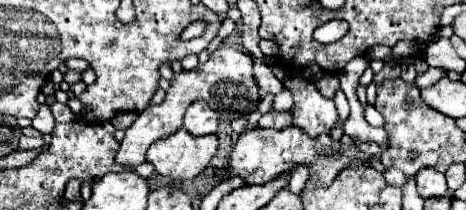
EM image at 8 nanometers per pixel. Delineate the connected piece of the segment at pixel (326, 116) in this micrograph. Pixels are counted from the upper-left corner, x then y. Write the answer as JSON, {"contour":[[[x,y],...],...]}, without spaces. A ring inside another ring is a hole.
{"contour":[[[290,75],[284,81],[284,87],[294,95],[294,107],[290,109],[292,125],[310,137],[330,133],[338,117],[334,101],[322,97],[316,85],[302,79],[300,75]]]}

